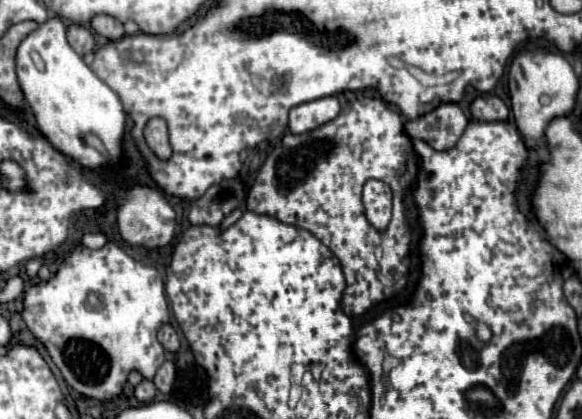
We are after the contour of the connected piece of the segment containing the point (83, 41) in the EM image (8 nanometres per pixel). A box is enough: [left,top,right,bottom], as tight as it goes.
[67,24,95,56]

